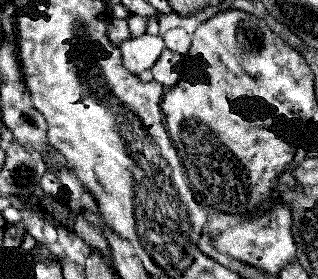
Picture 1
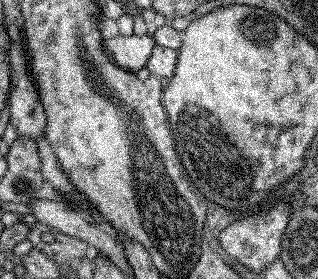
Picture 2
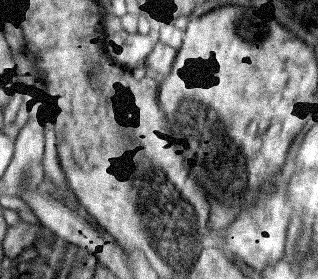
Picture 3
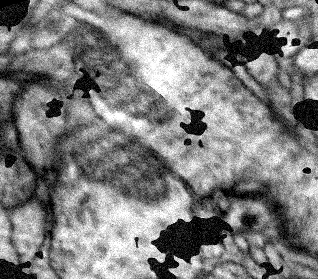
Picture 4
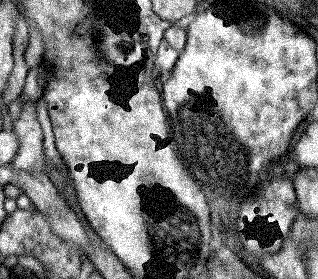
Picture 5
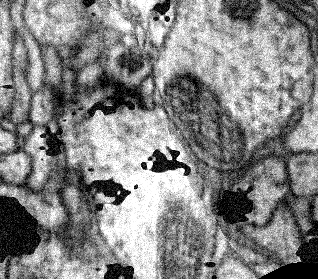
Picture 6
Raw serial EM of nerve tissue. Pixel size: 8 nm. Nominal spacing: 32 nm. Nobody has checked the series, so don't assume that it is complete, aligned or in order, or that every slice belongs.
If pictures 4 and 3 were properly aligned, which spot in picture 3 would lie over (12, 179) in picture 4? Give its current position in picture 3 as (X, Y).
(310, 196)

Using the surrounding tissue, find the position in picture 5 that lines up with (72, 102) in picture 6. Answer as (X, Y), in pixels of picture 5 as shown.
(66, 77)

